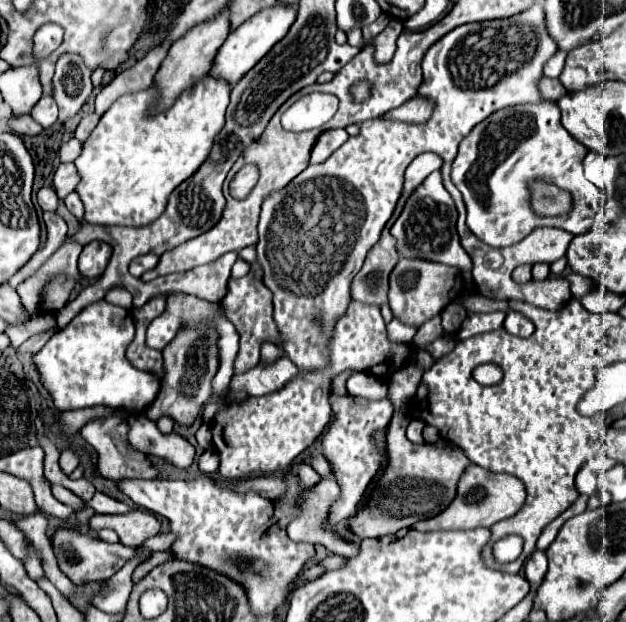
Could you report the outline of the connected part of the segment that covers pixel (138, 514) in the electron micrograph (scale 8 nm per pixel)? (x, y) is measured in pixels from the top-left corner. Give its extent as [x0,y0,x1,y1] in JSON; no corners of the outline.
[88,510,160,546]

